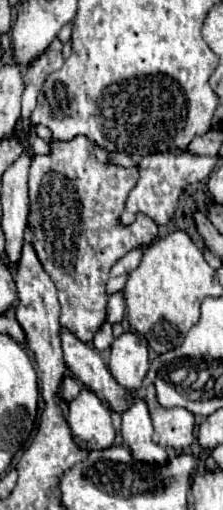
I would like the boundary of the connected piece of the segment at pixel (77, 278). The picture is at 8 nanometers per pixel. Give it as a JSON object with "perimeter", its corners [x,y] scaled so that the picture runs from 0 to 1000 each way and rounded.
{"perimeter":[[[354,265],[318,276],[229,276],[220,304],[157,304],[130,335],[130,445],[148,453],[148,484],[157,496],[247,555],[265,571],[274,594],[274,641],[318,649],[372,673],[408,673],[426,653],[471,633],[471,602],[480,602],[480,575],[471,555],[489,527],[552,504],[570,492],[605,484],[668,484],[704,469],[704,441],[623,422],[587,445],[534,445],[534,422],[552,414],[552,394],[570,390],[578,375],[605,367],[623,351],[614,327],[552,331],[489,320],[444,320],[417,304],[417,280]]]}

